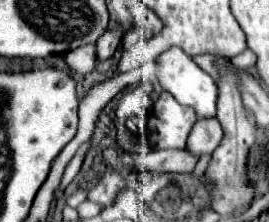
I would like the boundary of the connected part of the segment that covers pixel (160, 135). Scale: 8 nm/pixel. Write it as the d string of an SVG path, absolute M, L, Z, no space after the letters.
M160 92L154 102L154 127L146 143L151 150L184 148L186 138L196 122L196 112L190 106L182 106L172 94Z

